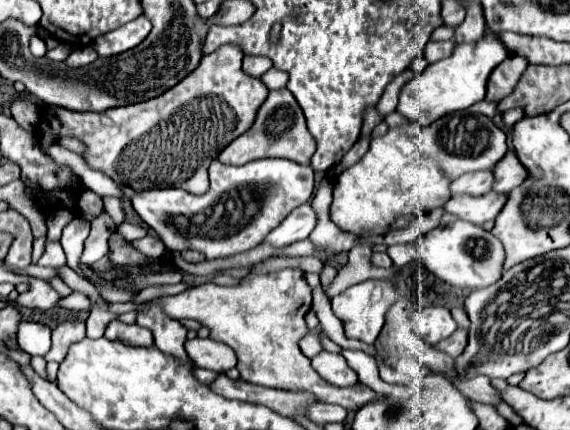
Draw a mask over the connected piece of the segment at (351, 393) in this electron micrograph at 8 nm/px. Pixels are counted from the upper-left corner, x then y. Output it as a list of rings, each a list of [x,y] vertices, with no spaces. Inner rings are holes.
[[[280,270],[264,276],[246,276],[238,286],[218,286],[206,282],[196,288],[188,288],[176,296],[158,298],[156,304],[170,318],[192,318],[210,330],[210,338],[228,344],[238,356],[238,370],[242,380],[282,390],[306,390],[320,402],[340,404],[346,410],[358,410],[374,400],[374,390],[364,384],[338,388],[328,384],[310,364],[298,346],[308,334],[304,314],[312,306],[310,286],[306,284],[302,270]]]

